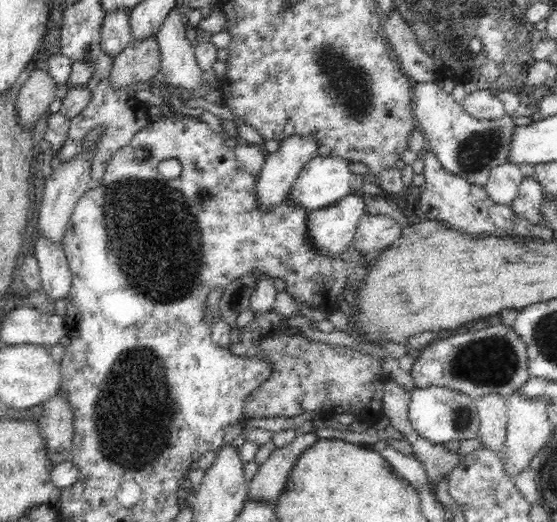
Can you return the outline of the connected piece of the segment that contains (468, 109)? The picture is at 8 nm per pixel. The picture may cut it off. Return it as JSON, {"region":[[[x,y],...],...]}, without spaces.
{"region":[[[482,89],[468,94],[461,103],[466,113],[476,119],[500,119],[506,116],[504,103],[496,96],[495,90]]]}

